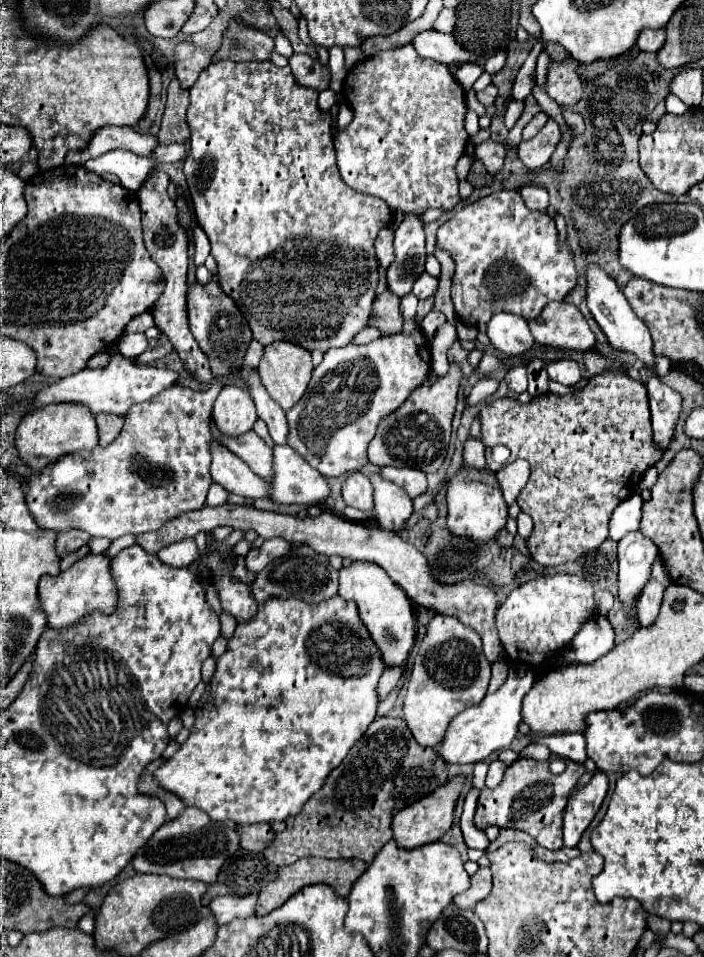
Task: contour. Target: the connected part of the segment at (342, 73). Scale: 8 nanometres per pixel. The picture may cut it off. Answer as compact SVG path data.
M332 47L329 52L329 67L331 70L330 88L339 92L343 88L343 83L347 75L345 68L344 52L339 47Z

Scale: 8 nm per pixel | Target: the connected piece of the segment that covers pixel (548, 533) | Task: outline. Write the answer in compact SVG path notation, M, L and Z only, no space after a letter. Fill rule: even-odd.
M601 373L599 377L593 377L583 391L573 395L545 393L533 397L531 403L507 397L495 399L479 411L479 421L489 471L499 471L499 465L491 459L491 449L495 445L507 445L511 461L513 457L523 457L531 465L531 479L521 489L517 503L535 523L533 535L527 539L527 547L533 559L543 567L557 567L567 561L575 561L589 549L599 547L609 535L613 509L633 493L641 475L661 459L661 453L653 445L647 389L641 381L623 373Z

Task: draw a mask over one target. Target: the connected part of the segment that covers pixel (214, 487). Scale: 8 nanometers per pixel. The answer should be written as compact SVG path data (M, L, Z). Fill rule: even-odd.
M213 483L209 489L209 495L207 495L207 505L223 505L227 495L229 493L219 483Z

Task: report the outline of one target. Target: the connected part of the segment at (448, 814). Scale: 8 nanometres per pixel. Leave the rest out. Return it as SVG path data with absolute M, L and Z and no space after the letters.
M457 777L449 783L445 783L443 787L439 787L437 791L433 791L431 795L423 797L421 801L417 801L415 805L409 805L407 809L401 809L393 821L391 821L391 831L393 831L393 841L401 847L401 849L415 849L433 841L439 841L441 835L445 835L453 823L453 811L455 811L455 803L457 797L461 793L461 785L463 779Z

